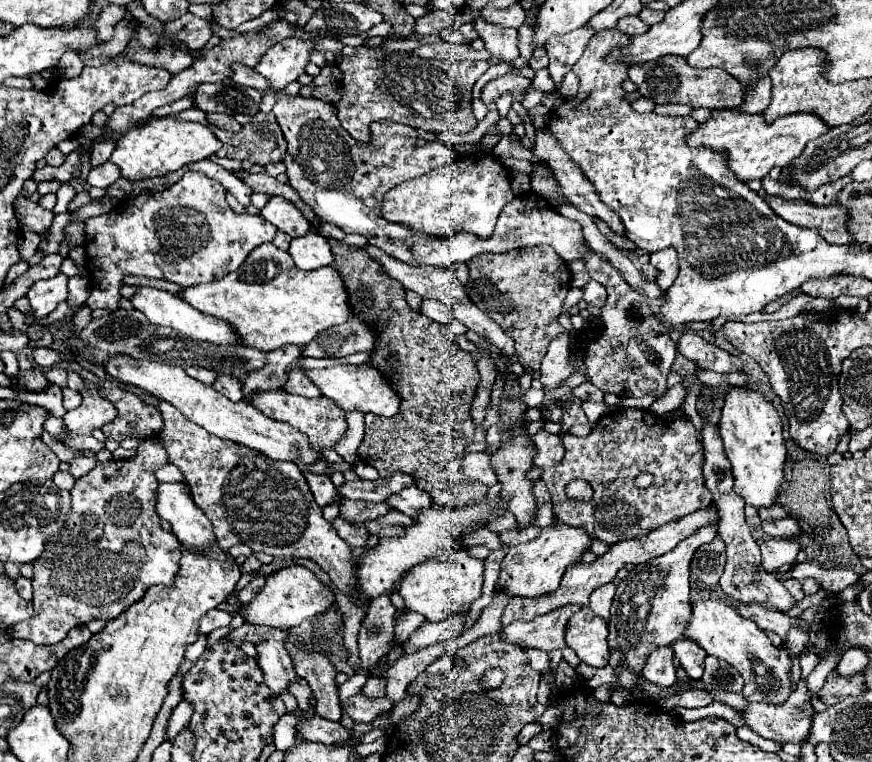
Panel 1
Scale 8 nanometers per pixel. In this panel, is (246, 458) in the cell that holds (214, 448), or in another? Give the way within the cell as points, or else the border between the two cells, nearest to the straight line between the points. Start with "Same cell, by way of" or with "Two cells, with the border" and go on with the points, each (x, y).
Same cell, by way of (223, 448)

